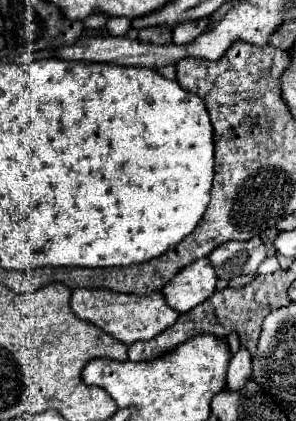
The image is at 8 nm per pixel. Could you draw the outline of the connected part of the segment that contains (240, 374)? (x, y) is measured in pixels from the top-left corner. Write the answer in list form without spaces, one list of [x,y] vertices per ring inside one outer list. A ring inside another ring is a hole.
[[[239,350],[233,354],[227,370],[227,390],[241,390],[251,378],[251,354],[249,350]]]

